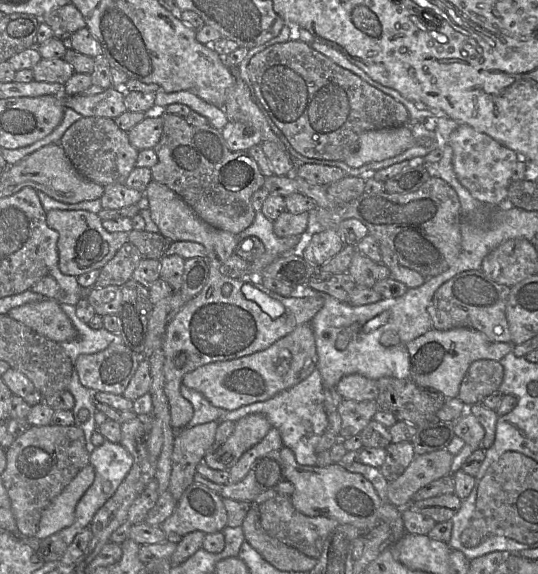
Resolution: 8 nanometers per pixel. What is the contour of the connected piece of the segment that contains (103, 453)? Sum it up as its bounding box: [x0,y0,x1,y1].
[55,439,133,545]

